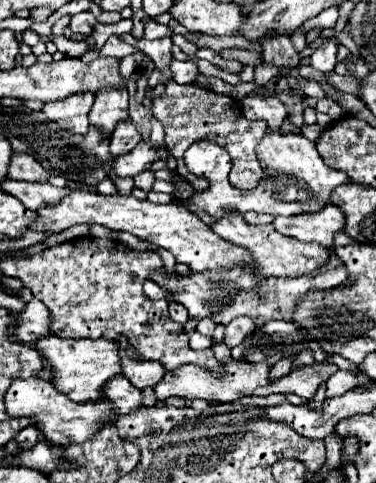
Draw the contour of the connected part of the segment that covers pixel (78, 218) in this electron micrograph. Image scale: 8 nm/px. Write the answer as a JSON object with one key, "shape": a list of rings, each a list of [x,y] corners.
{"shape":[[[75,190],[69,196],[65,196],[61,200],[61,204],[55,204],[49,208],[39,208],[37,214],[39,214],[39,218],[33,224],[33,230],[61,232],[75,224],[101,224],[109,230],[125,230],[125,232],[135,234],[141,240],[151,240],[153,244],[169,250],[177,258],[177,262],[187,264],[193,272],[241,268],[243,272],[251,274],[255,280],[263,280],[263,276],[253,260],[253,254],[247,248],[225,242],[197,214],[189,212],[185,206],[153,204],[149,200],[137,200],[131,194],[103,196],[103,194],[91,192],[91,190]]]}

